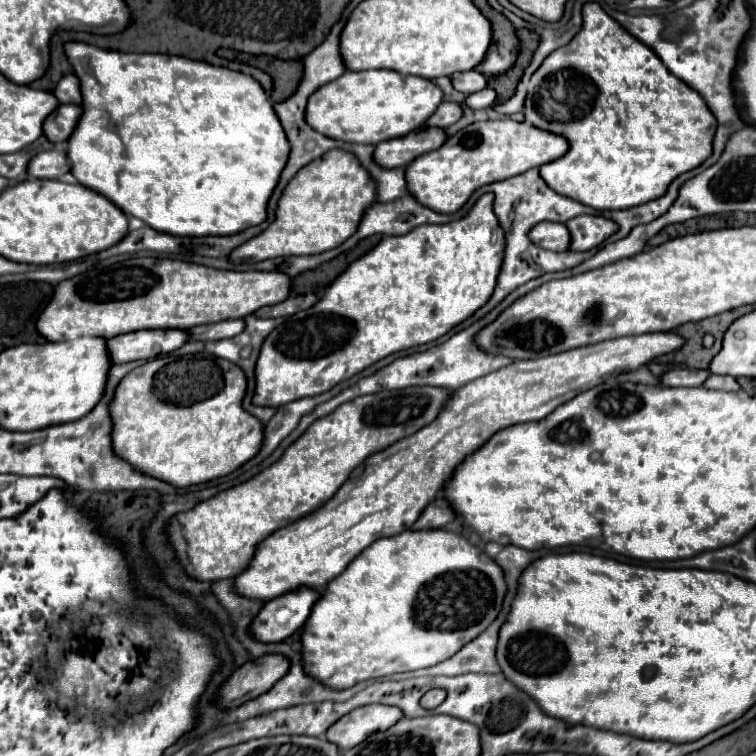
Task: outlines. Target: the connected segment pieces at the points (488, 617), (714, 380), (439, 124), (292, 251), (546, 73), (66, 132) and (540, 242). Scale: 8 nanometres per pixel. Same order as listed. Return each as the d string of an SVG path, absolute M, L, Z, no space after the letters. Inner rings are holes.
M404 530L398 536L382 538L380 542L374 542L372 546L368 546L368 550L360 552L340 576L336 576L332 582L328 582L328 586L322 590L320 598L316 600L316 606L312 608L308 620L306 620L304 628L302 628L302 634L300 634L304 674L310 674L316 682L320 682L322 686L326 686L330 690L346 690L346 688L356 686L358 682L364 682L364 680L372 680L372 678L382 678L382 676L390 676L390 674L396 674L396 672L410 672L410 670L420 670L420 668L434 666L434 664L454 656L464 644L468 644L480 632L484 632L488 628L488 624L500 612L504 594L506 594L506 582L504 582L500 566L492 558L488 558L482 550L478 550L466 538L462 538L458 534L452 534L452 532L446 532L446 530L434 530L434 532L432 530L420 530L420 532Z
M712 374L712 378L708 378L704 382L704 386L706 388L716 388L716 390L732 390L732 392L738 392L740 390L738 382L732 376L714 376Z
M442 102L438 106L438 110L428 118L426 126L432 126L432 128L448 128L454 122L458 122L460 116L462 116L462 108L458 104L454 104L454 102Z
M330 150L316 158L316 162L304 166L304 170L298 170L278 200L274 222L264 232L232 250L230 262L238 264L248 260L320 254L332 250L356 232L356 226L364 210L374 202L374 196L376 184L360 162L350 152Z
M586 2L584 8L582 8L582 28L580 32L562 48L554 50L542 64L540 68L532 74L530 78L530 84L528 84L528 94L526 94L526 102L524 102L524 120L540 130L546 130L546 132L552 132L552 134L558 134L558 136L564 136L568 138L568 144L570 144L570 150L554 160L552 164L544 164L540 166L540 176L542 180L558 194L562 196L568 196L580 204L586 204L594 210L622 210L622 208L632 208L632 206L640 206L648 200L654 200L654 198L660 198L664 196L668 184L680 176L682 172L688 172L696 166L700 166L710 154L712 154L712 138L714 138L714 130L716 130L716 118L712 116L712 112L708 110L706 102L702 100L702 96L692 90L690 86L686 86L682 80L678 80L676 76L672 76L664 64L660 62L660 58L648 48L644 46L640 40L636 40L634 36L630 36L628 32L624 32L624 28L612 20L602 8L600 4L596 2Z
M60 104L46 120L44 120L44 136L54 142L62 144L68 140L76 122L80 118L80 106L76 104Z
M540 222L530 232L528 238L532 244L552 250L552 252L564 252L570 246L570 234L564 224L558 222Z

